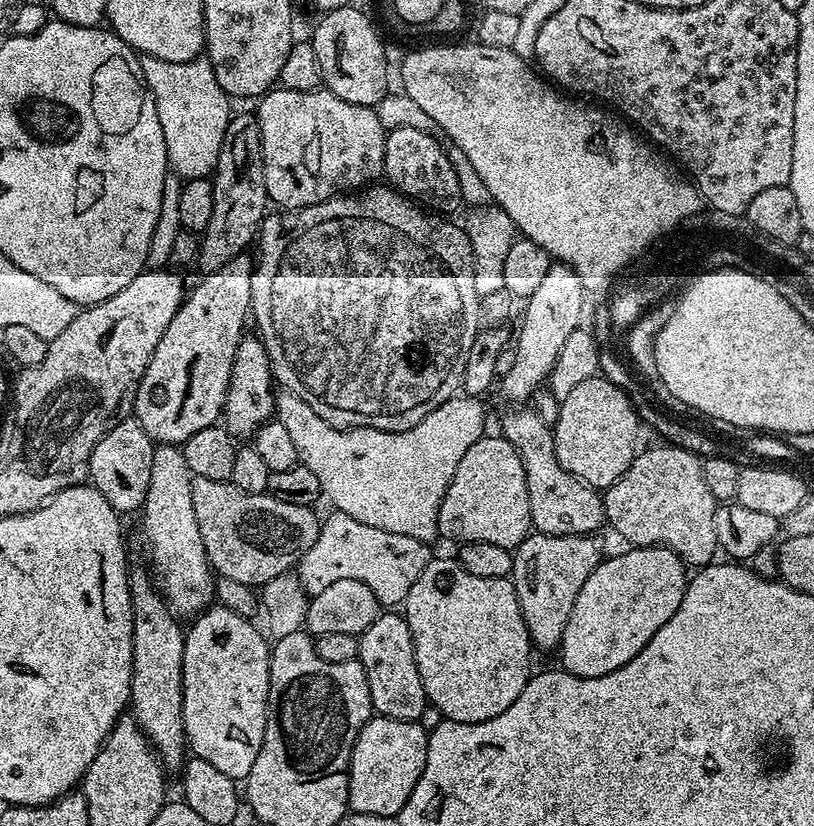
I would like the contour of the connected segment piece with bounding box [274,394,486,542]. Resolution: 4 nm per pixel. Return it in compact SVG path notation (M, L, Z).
M291 394L277 395L274 416L275 419L282 422L282 426L286 426L286 431L294 442L294 450L296 451L299 463L305 464L318 477L323 499L325 501L328 499L333 504L331 507L335 511L348 514L350 517L357 519L358 522L365 523L367 526L374 526L375 529L390 531L391 534L406 535L409 538L425 542L432 542L432 539L437 539L438 536L438 510L440 509L442 498L454 478L454 470L458 470L458 462L462 462L466 450L470 450L470 446L474 446L474 442L478 442L486 434L486 428L484 428L484 402L478 396L467 394L451 396L446 402L442 402L442 406L438 406L430 414L426 414L426 418L422 418L422 422L418 422L418 426L414 426L405 432L383 432L373 428L331 428L322 418L318 418L318 414L314 414L314 410L310 410L310 406L306 406L306 402L302 402L302 398Z

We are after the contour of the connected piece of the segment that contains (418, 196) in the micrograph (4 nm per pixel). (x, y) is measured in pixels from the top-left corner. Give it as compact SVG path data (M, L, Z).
M393 128L384 138L384 176L387 183L402 196L431 210L436 214L452 214L456 207L461 207L458 177L454 172L445 152L445 145L436 141L435 135L412 128Z

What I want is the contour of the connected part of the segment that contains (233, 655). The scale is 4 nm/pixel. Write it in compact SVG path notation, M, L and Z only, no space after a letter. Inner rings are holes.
M209 606L187 625L182 654L182 718L187 747L195 759L210 762L237 782L247 781L250 766L262 750L268 717L270 644L252 623L234 610Z

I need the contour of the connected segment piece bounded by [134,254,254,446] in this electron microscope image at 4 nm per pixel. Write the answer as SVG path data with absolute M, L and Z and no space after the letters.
M241 254L230 258L230 262L226 262L226 266L222 266L218 270L207 273L196 284L196 289L189 291L184 298L184 305L178 310L178 314L174 314L174 318L170 318L170 326L166 326L166 334L162 334L162 342L158 342L158 346L154 346L154 354L150 358L150 362L146 366L146 374L142 374L140 385L136 391L136 406L134 409L134 418L142 426L142 430L146 432L148 437L157 445L175 444L183 446L190 438L190 434L198 434L198 430L206 430L213 427L221 419L224 410L224 398L228 393L228 383L230 382L230 374L234 364L234 354L240 345L242 337L245 335L244 319L247 321L250 316L252 307L252 269L254 267L253 257L248 254Z

